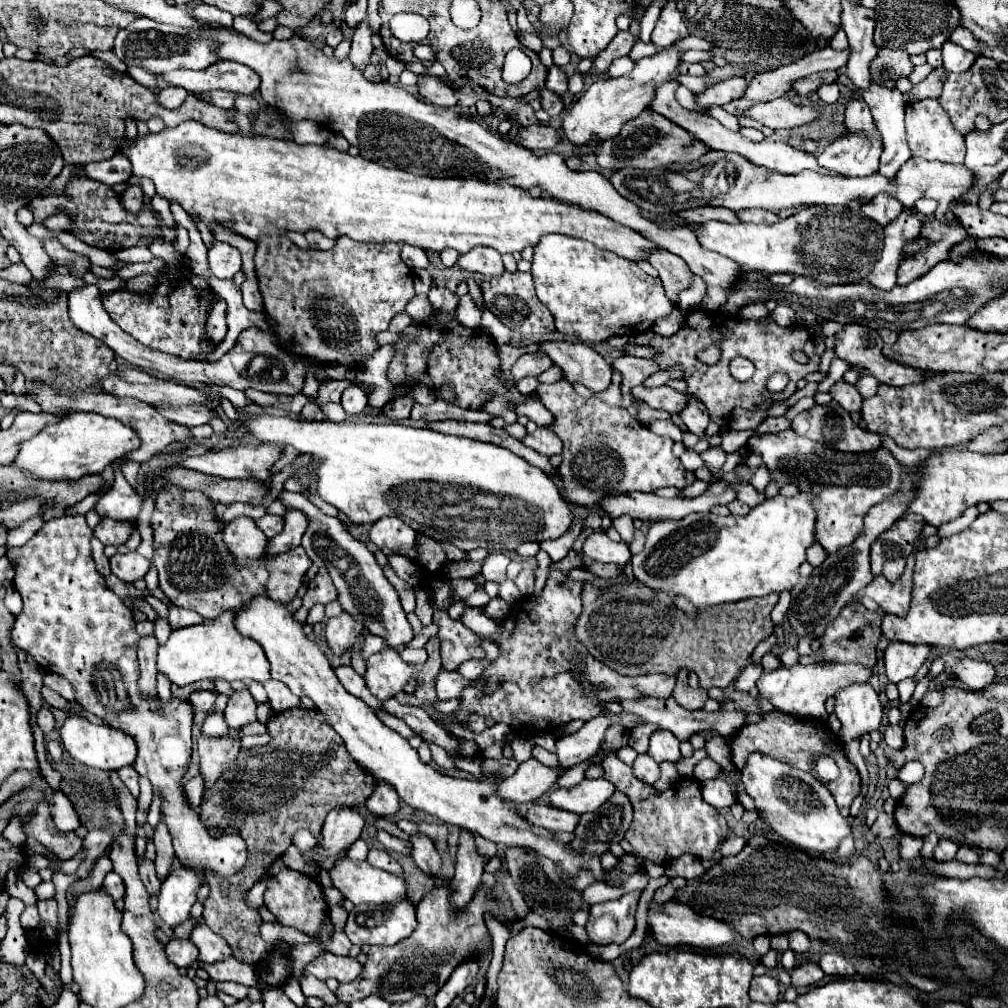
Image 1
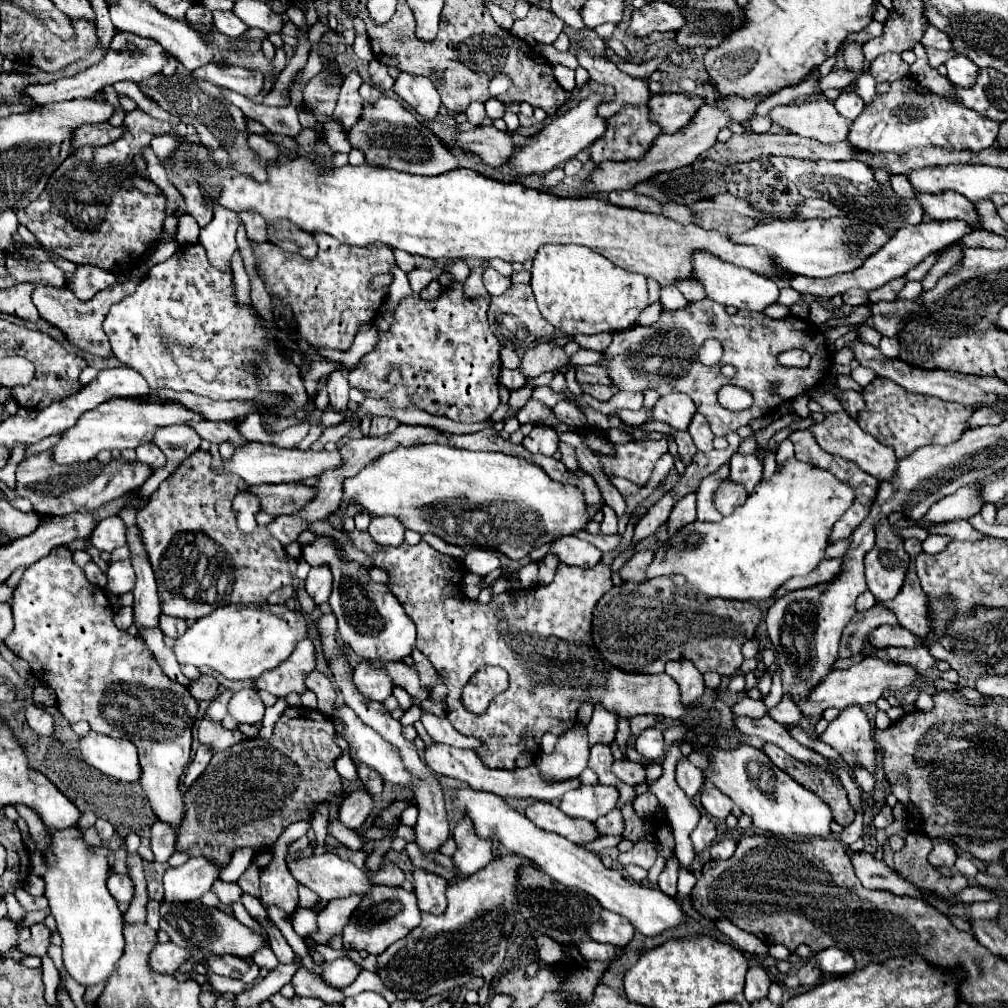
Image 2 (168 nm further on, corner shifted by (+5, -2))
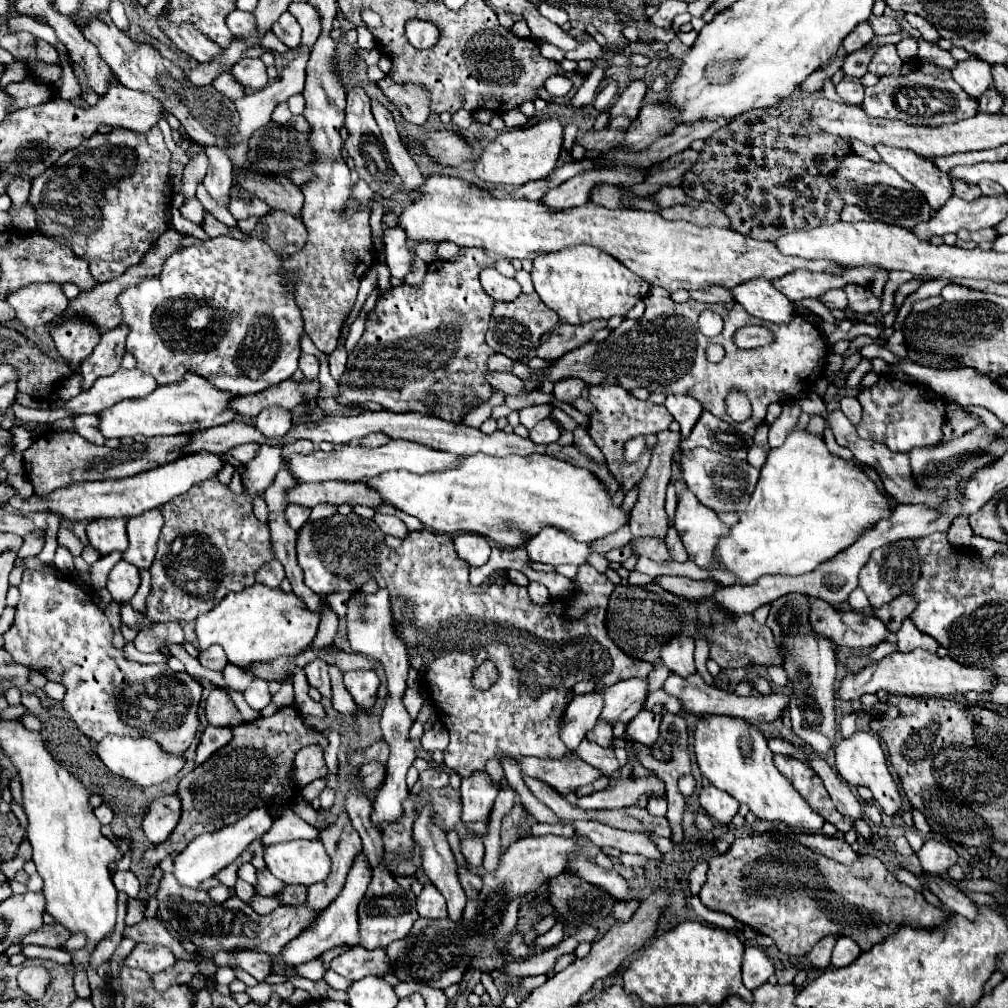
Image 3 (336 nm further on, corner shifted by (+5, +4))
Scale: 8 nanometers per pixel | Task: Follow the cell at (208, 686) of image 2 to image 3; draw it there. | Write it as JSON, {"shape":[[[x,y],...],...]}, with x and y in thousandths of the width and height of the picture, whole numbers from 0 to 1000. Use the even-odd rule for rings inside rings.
{"shape":[[[209,641],[207,645],[203,645],[203,647],[197,649],[197,657],[199,657],[201,663],[219,667],[223,663],[223,659],[225,659],[225,651],[221,649],[219,641]]]}

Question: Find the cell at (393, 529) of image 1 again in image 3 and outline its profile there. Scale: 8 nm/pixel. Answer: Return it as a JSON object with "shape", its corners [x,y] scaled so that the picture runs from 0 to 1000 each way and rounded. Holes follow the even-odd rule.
{"shape":[[[372,510],[372,520],[376,522],[376,526],[380,530],[386,532],[394,532],[394,534],[402,534],[404,532],[404,522],[394,514],[394,512],[386,512],[386,510]]]}

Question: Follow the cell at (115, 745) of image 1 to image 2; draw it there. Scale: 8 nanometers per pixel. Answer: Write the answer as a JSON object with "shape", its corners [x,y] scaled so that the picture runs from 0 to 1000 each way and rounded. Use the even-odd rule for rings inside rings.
{"shape":[[[88,726],[84,732],[80,732],[78,744],[86,758],[98,762],[102,768],[114,774],[136,776],[140,772],[136,742],[130,734]]]}

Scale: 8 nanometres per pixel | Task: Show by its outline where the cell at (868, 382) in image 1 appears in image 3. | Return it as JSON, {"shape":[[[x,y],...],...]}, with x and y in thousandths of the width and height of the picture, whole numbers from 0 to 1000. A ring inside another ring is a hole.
{"shape":[[[836,393],[832,401],[834,401],[834,407],[838,409],[838,413],[846,421],[852,421],[852,417],[854,417],[854,401],[852,401],[852,397],[846,395],[846,393]]]}

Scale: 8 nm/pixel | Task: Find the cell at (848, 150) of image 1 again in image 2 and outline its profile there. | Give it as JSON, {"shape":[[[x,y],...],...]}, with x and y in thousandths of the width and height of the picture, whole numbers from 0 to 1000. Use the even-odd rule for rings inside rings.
{"shape":[[[898,75],[884,83],[882,91],[870,93],[856,113],[846,121],[842,143],[862,151],[896,151],[898,147],[922,147],[932,145],[938,149],[965,149],[981,147],[989,137],[991,123],[987,119],[971,115],[953,103],[941,101],[938,95],[930,95],[916,87],[906,75]]]}

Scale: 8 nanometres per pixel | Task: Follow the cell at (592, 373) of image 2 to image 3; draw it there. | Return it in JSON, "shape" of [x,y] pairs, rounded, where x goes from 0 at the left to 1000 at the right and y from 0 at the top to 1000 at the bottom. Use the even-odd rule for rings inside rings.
{"shape":[[[559,375],[559,377],[555,377],[555,379],[551,381],[549,391],[551,391],[551,395],[557,397],[557,399],[561,399],[561,397],[572,397],[574,391],[576,391],[576,387],[578,387],[580,383],[582,383],[582,381],[580,381],[576,375]]]}

